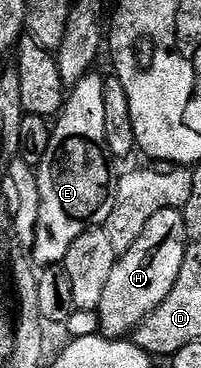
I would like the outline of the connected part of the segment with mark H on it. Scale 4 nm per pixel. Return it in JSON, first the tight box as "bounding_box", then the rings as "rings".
{"bounding_box":[95,208,185,338],"rings":[[[161,208],[150,213],[139,236],[131,242],[128,249],[114,259],[113,268],[107,274],[101,301],[95,313],[101,319],[100,331],[110,338],[125,338],[140,324],[146,313],[155,308],[167,296],[175,278],[179,274],[183,254],[185,253],[185,222],[182,213],[175,208]]]}

